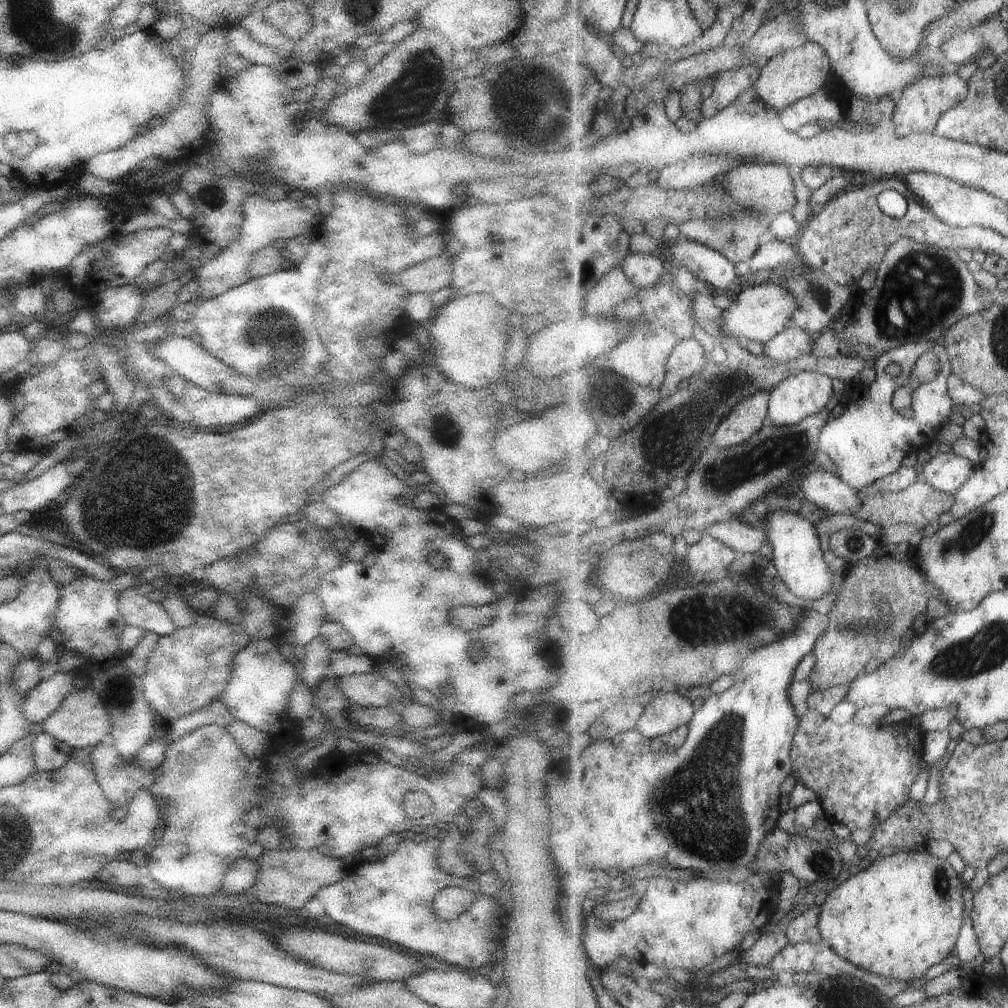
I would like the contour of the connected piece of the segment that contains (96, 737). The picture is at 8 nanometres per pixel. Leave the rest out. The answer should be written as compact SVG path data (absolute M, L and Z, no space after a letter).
M91 686L70 692L51 716L43 722L44 731L55 740L67 743L69 747L89 748L107 742L111 738L112 722L106 704L95 694Z

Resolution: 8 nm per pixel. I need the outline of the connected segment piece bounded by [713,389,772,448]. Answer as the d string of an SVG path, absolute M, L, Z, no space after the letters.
M765 389L755 394L746 396L738 405L735 405L727 416L722 420L718 426L719 432L715 432L715 440L713 444L715 446L721 446L721 448L729 448L729 446L737 446L742 442L748 441L758 430L761 430L765 418L768 416L770 410L770 396L772 390Z

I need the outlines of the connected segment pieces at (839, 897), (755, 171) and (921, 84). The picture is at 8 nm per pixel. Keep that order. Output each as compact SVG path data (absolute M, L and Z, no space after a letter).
M893 851L890 855L885 855L874 860L866 869L859 869L857 873L850 874L844 882L825 896L820 904L821 912L819 912L818 927L820 928L823 940L829 943L832 949L835 948L835 952L839 952L839 956L847 956L847 960L851 960L853 964L857 964L857 966L861 966L861 968L865 968L865 970L869 970L873 974L881 974L885 978L912 981L921 978L932 966L943 962L949 956L951 948L957 944L964 921L965 898L963 898L963 889L965 886L966 884L961 878L961 874L945 859L937 858L927 851Z
M749 162L737 165L734 169L721 175L718 184L730 197L748 209L754 209L768 216L776 216L782 212L793 210L797 204L795 184L787 170L788 166L781 164L758 165Z
M957 74L925 77L911 83L898 102L891 120L900 137L915 133L933 133L942 116L954 106L962 103L969 94L968 81Z

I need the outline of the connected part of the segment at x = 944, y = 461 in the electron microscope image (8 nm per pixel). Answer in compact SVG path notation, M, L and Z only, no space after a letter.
M952 450L934 456L921 470L921 477L938 491L954 495L975 474L977 465Z

